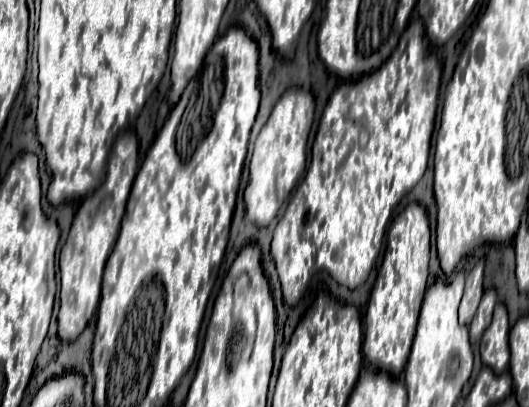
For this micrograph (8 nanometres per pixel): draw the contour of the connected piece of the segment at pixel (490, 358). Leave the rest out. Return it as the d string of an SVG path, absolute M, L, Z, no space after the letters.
M498 303L494 309L492 323L480 339L482 361L484 361L484 365L498 371L498 375L508 369L508 359L510 359L508 331L510 331L510 323L508 323L506 307L502 303Z

